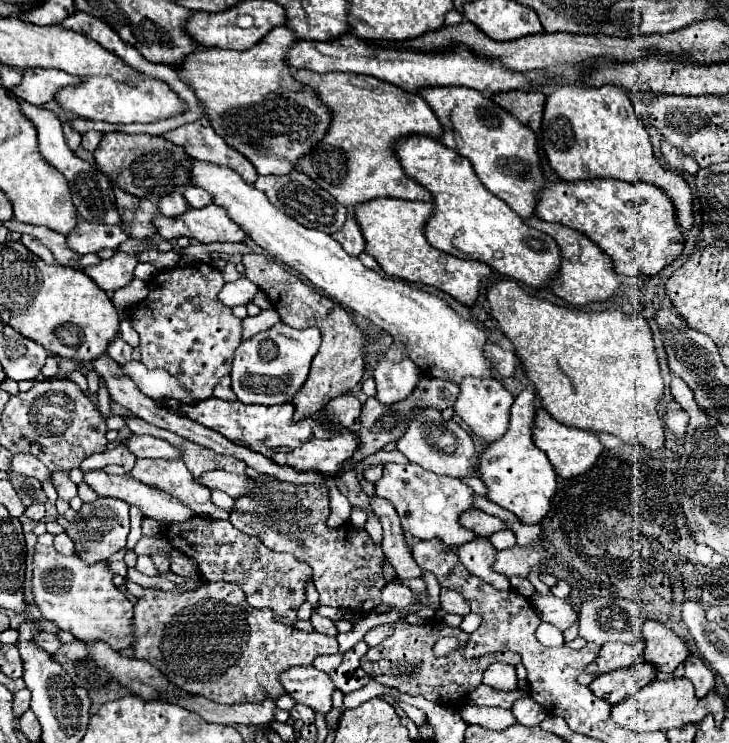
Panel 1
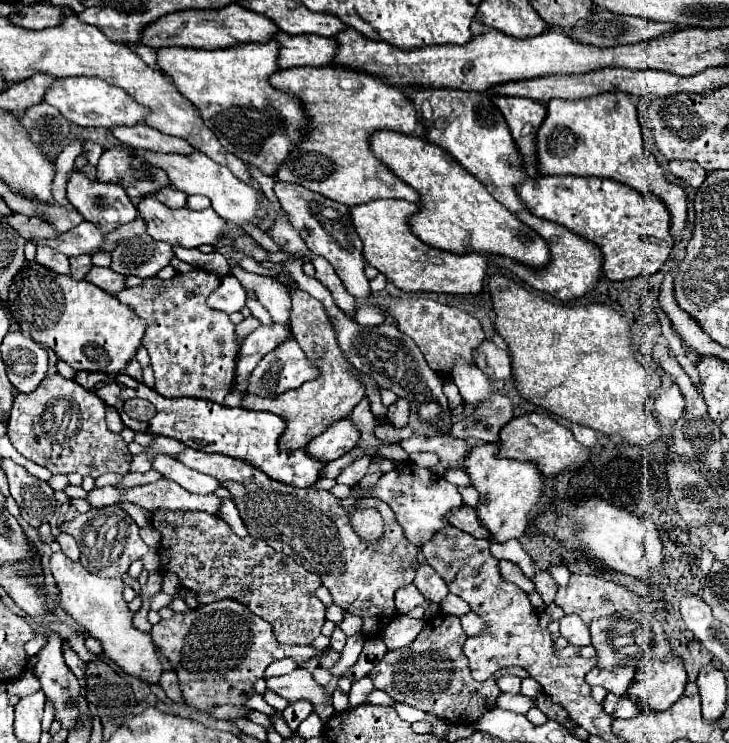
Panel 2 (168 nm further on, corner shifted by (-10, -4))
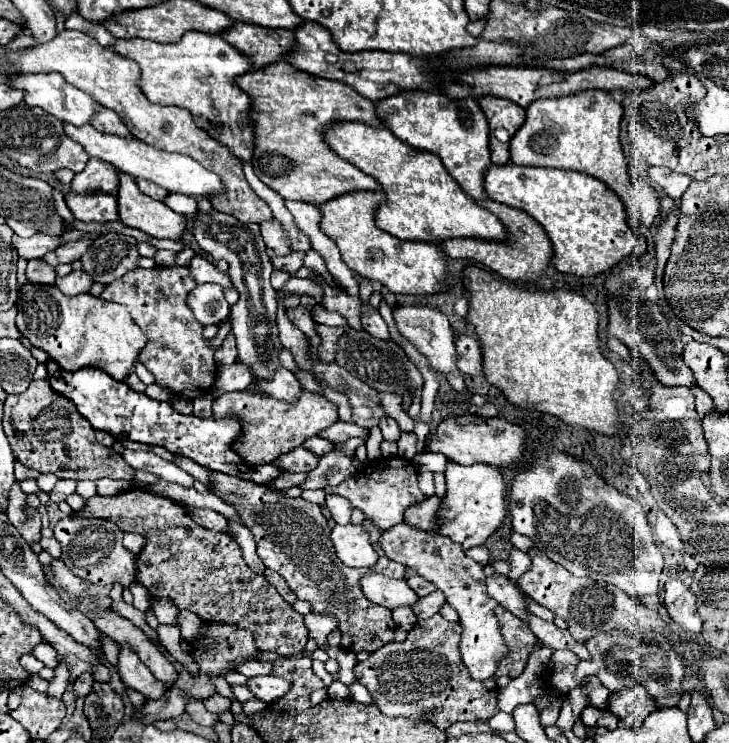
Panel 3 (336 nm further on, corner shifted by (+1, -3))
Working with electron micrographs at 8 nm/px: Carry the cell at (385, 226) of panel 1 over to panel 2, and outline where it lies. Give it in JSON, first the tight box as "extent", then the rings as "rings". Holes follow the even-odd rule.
{"extent":[351,199,487,293],"rings":[[[379,199],[369,201],[357,207],[351,207],[351,217],[355,231],[363,241],[363,255],[369,265],[379,269],[397,289],[413,293],[413,291],[435,291],[435,293],[481,293],[485,273],[487,273],[487,257],[469,253],[469,255],[453,255],[441,249],[433,249],[423,243],[417,235],[413,235],[409,227],[409,219],[419,211],[415,203],[401,199]]]}

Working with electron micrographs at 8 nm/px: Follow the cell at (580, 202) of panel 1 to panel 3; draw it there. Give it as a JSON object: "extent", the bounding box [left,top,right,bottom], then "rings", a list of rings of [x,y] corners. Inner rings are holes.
{"extent":[484,162,636,276],"rings":[[[512,162],[504,166],[490,164],[484,174],[484,192],[488,198],[528,212],[546,230],[554,254],[550,262],[556,270],[574,276],[592,276],[606,272],[632,254],[636,238],[626,224],[624,204],[604,182],[582,172],[524,168]]]}

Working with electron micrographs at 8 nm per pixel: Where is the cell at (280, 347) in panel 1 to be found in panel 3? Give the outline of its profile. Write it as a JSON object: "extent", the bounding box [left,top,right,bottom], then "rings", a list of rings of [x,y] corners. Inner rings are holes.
{"extent":[256,368,300,402],"rings":[[[278,368],[274,380],[270,380],[270,382],[256,380],[256,384],[260,386],[262,392],[266,392],[272,398],[282,400],[282,402],[294,402],[296,398],[300,398],[300,382],[286,368]]]}

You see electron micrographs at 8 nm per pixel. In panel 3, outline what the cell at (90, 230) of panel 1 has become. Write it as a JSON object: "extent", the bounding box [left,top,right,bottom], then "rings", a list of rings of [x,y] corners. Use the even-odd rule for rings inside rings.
{"extent":[12,234,62,260],"rings":[[[34,234],[32,238],[14,236],[12,246],[20,258],[32,260],[32,258],[42,258],[50,250],[56,250],[60,246],[60,240],[62,238],[58,238],[58,236],[54,238],[54,236],[46,236],[46,234]]]}

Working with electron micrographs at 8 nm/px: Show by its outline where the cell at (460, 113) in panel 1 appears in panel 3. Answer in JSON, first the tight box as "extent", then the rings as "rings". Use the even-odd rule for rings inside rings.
{"extent":[376,92,490,198],"rings":[[[400,92],[376,102],[382,124],[412,148],[436,154],[450,176],[470,198],[488,198],[484,192],[484,172],[490,164],[490,128],[474,98],[450,100],[440,92]]]}

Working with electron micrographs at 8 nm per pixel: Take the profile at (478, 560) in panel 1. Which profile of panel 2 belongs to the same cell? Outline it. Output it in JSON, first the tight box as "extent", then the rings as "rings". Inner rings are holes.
{"extent":[499,559,535,593],"rings":[[[501,559],[501,561],[499,561],[499,571],[501,571],[501,577],[503,577],[505,581],[511,581],[513,585],[519,585],[525,593],[531,593],[531,591],[535,589],[535,585],[521,573],[521,569],[519,569],[515,563]]]}

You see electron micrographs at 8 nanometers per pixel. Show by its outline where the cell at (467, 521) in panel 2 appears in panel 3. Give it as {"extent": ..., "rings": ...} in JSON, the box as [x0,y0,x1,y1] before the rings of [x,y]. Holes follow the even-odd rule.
{"extent":[404,496,440,530],"rings":[[[430,496],[424,498],[424,502],[420,502],[420,506],[410,506],[410,510],[404,514],[404,522],[408,526],[414,526],[418,530],[432,530],[436,524],[436,512],[440,508],[440,498],[438,496]]]}

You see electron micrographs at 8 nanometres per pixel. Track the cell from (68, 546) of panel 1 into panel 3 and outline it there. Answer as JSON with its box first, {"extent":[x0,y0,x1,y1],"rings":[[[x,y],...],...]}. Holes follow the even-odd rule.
{"extent":[40,538,62,558],"rings":[[[42,538],[42,540],[40,540],[40,546],[42,546],[42,550],[46,550],[52,558],[60,558],[60,554],[62,554],[60,542],[58,542],[56,538]]]}

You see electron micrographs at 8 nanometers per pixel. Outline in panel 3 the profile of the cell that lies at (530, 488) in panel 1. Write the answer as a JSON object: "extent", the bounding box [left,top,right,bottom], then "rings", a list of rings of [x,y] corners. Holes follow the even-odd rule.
{"extent":[434,462,508,550],"rings":[[[448,462],[444,476],[446,494],[442,496],[442,506],[438,510],[438,526],[434,532],[440,536],[448,536],[464,550],[484,544],[486,538],[502,524],[506,516],[508,486],[504,476],[498,472],[496,466],[490,464],[462,466],[456,462]]]}

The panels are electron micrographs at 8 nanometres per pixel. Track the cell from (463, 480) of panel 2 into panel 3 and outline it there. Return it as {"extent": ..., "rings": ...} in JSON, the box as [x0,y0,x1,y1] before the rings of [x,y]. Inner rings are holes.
{"extent":[414,452,448,472],"rings":[[[420,452],[414,456],[414,466],[418,470],[430,470],[430,472],[444,472],[448,458],[440,456],[440,454],[432,454],[432,452]]]}

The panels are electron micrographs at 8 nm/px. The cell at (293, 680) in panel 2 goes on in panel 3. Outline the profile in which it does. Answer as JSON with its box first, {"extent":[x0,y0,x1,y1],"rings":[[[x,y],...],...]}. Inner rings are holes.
{"extent":[246,676,288,704],"rings":[[[254,676],[254,678],[248,678],[246,686],[254,694],[254,698],[266,704],[272,704],[276,698],[288,692],[288,680],[278,676]]]}

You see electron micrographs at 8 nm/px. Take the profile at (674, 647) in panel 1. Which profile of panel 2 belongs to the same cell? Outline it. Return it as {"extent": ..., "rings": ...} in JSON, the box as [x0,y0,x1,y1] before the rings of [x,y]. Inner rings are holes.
{"extent":[627,655,687,711],"rings":[[[673,655],[671,659],[641,659],[633,683],[627,693],[651,711],[663,711],[671,707],[685,689],[687,675],[683,661]]]}

